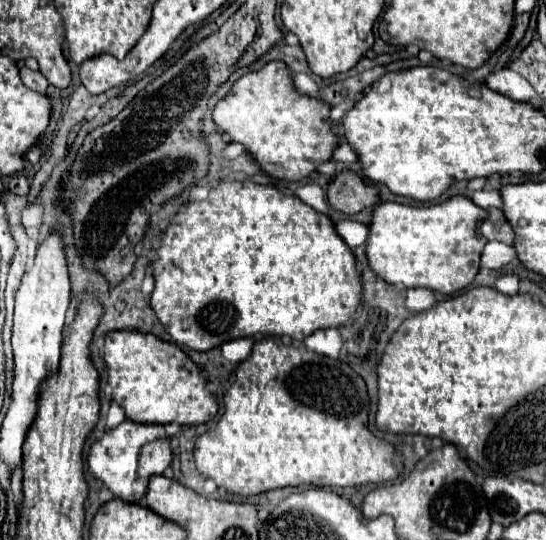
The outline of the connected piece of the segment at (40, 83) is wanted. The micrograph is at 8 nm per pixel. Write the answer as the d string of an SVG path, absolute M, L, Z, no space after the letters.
M23 67L21 69L21 79L23 79L23 83L27 85L27 87L31 87L31 89L35 89L35 91L39 91L39 93L45 93L47 91L47 79L39 73L39 71L31 71L29 67Z

